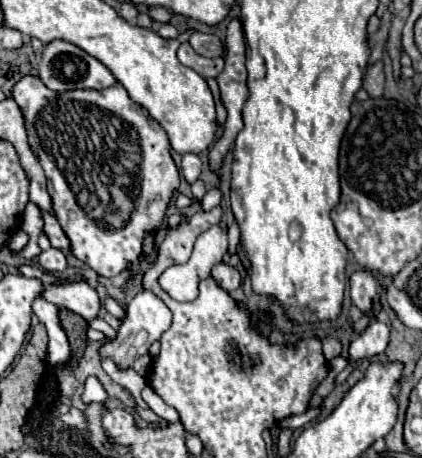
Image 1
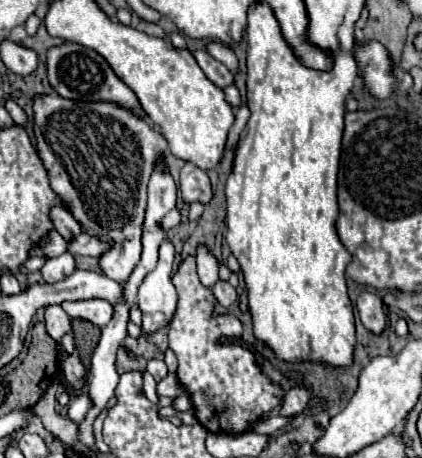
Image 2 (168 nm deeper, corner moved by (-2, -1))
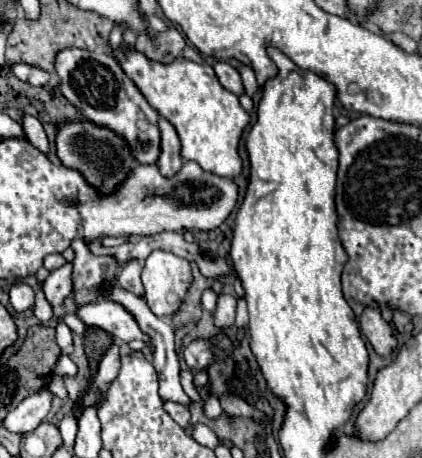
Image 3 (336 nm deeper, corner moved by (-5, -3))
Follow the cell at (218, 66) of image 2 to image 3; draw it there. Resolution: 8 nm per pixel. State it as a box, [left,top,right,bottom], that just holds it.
[214,61,244,95]

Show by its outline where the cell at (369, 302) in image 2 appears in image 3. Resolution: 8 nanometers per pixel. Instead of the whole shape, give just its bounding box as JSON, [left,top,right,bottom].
[360,307,398,357]

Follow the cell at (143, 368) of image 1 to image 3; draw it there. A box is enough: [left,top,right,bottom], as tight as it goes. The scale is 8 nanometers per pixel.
[164,401,190,429]

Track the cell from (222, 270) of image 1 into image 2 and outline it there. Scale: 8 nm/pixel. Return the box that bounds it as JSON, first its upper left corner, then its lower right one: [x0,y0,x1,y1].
[211,281,237,307]

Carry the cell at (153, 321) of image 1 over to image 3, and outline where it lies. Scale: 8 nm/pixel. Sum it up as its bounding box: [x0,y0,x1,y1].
[142,251,192,315]

